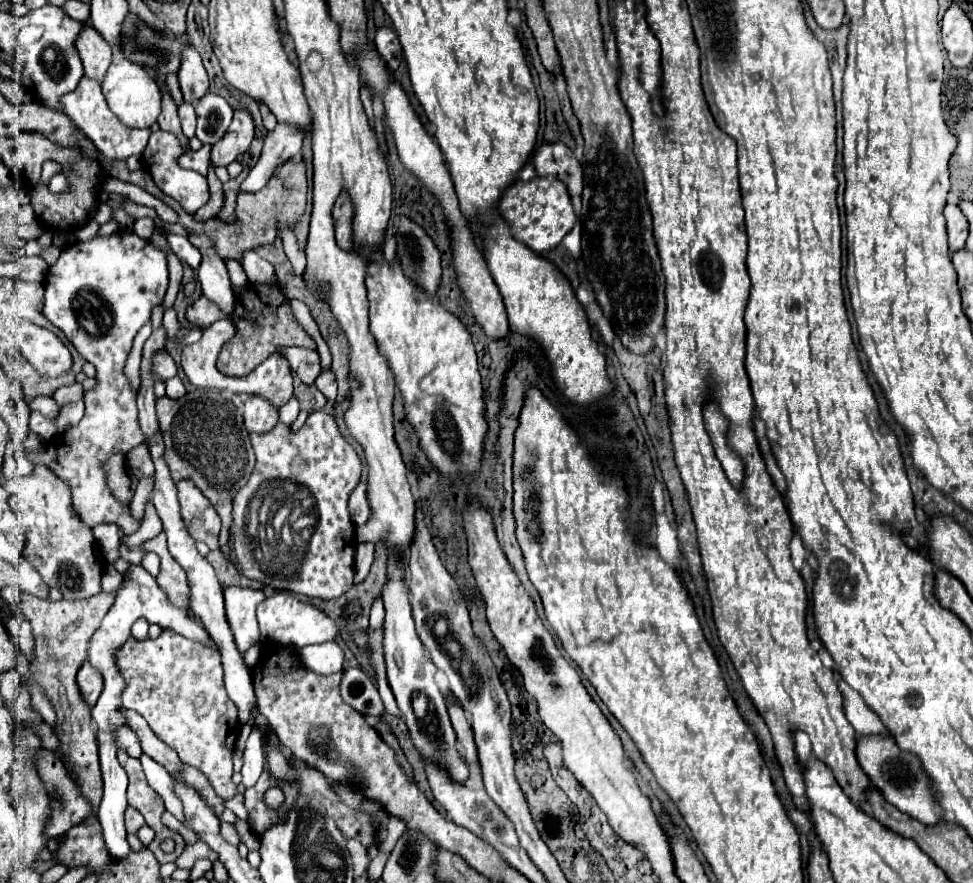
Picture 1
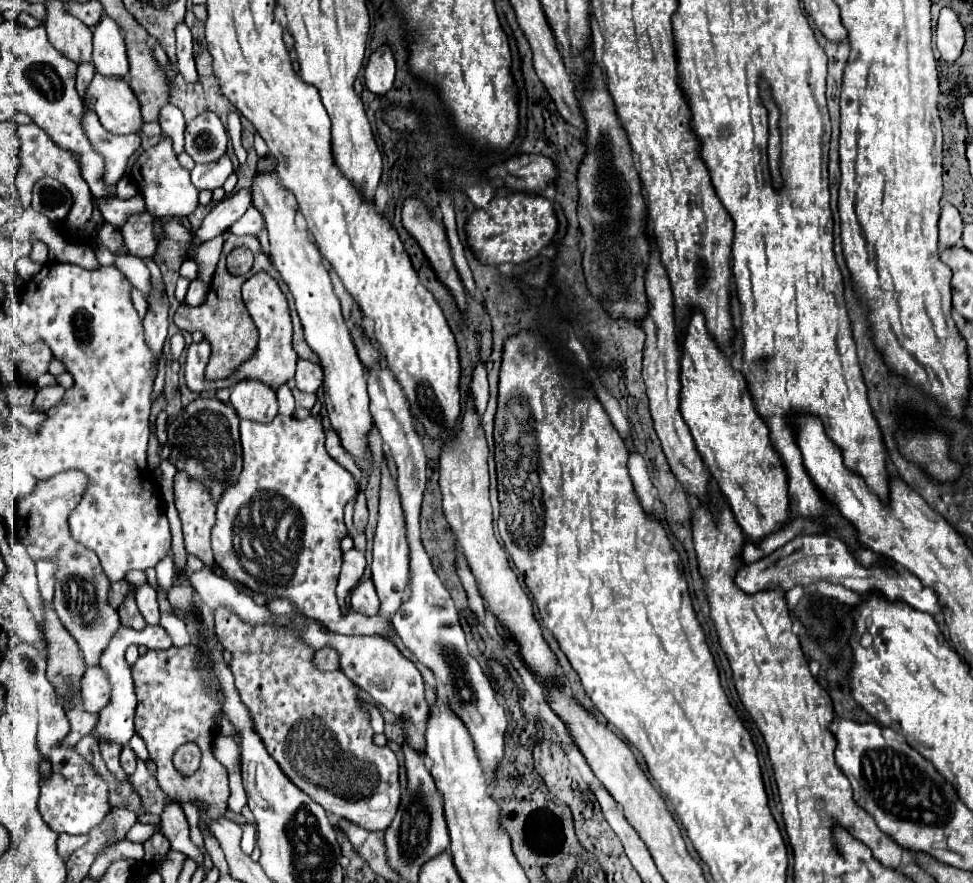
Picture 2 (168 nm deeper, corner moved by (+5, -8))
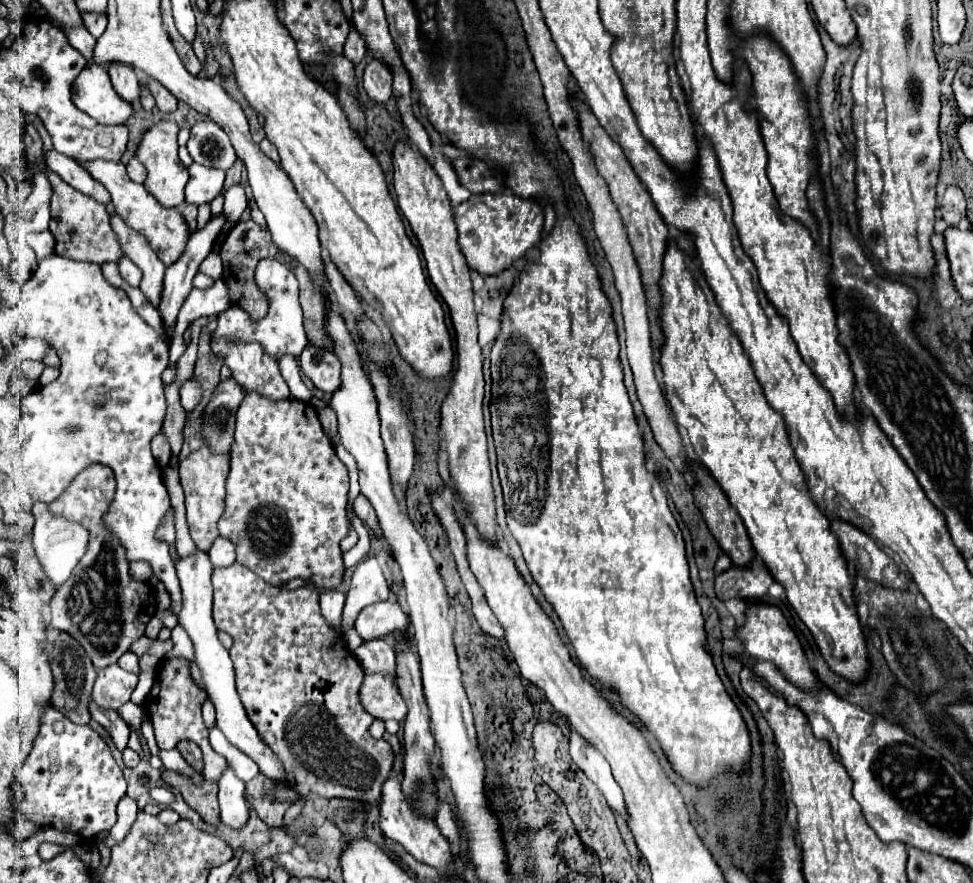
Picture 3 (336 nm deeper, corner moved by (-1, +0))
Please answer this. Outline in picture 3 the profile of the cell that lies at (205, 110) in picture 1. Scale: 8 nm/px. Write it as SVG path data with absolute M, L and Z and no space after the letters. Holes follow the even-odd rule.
M199 120L191 128L187 150L197 164L227 170L235 162L235 150L221 126L211 120Z

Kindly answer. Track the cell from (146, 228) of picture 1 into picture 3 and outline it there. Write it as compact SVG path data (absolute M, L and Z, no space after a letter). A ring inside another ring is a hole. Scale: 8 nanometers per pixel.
M95 160L95 162L89 162L89 164L83 164L89 174L99 180L111 194L113 198L113 206L115 206L115 212L133 228L137 230L141 236L147 238L149 246L155 250L155 254L159 256L159 260L163 264L173 264L179 254L185 250L185 242L187 242L187 236L189 236L189 230L187 230L187 224L183 222L181 214L175 210L175 208L163 208L159 202L155 202L155 198L141 186L141 184L135 184L127 172L125 172L125 164L121 162L109 162L109 160Z

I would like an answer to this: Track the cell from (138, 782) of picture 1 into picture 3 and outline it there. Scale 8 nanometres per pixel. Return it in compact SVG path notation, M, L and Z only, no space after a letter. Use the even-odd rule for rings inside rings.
M91 702L91 718L97 720L109 732L117 750L125 750L131 728L125 724L125 720L115 710L105 710L105 708L99 708L95 702Z

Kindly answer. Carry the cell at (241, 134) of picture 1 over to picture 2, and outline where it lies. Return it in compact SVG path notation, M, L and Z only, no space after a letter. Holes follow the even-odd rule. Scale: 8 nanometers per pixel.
M225 154L223 158L219 158L219 162L211 162L211 164L197 164L191 170L191 182L197 190L215 190L221 188L225 184L225 180L233 174L233 166L229 156Z

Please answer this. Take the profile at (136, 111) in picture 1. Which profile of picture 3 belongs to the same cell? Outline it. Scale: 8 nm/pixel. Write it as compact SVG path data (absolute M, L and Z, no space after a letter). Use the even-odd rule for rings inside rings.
M89 64L75 78L75 82L73 82L73 102L75 102L75 106L81 106L81 110L85 114L89 114L93 120L97 120L99 124L125 124L127 118L135 112L135 106L131 102L125 102L113 90L109 74L107 74L107 68L105 66L97 66L97 64Z

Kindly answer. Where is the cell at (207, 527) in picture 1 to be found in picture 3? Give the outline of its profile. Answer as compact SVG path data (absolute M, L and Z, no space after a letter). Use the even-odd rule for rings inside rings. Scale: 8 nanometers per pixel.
M199 448L193 454L189 454L185 460L179 462L179 474L181 484L185 492L185 506L187 506L187 524L193 542L199 550L209 552L209 546L219 536L217 532L217 520L223 514L225 508L225 478L229 472L229 456L219 456L209 452L209 448Z

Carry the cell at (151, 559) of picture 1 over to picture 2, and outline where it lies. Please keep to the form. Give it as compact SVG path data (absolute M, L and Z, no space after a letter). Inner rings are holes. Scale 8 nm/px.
M145 584L145 586L135 590L135 602L137 602L137 608L139 608L141 616L149 622L149 626L157 626L159 616L161 616L157 592L149 584Z

